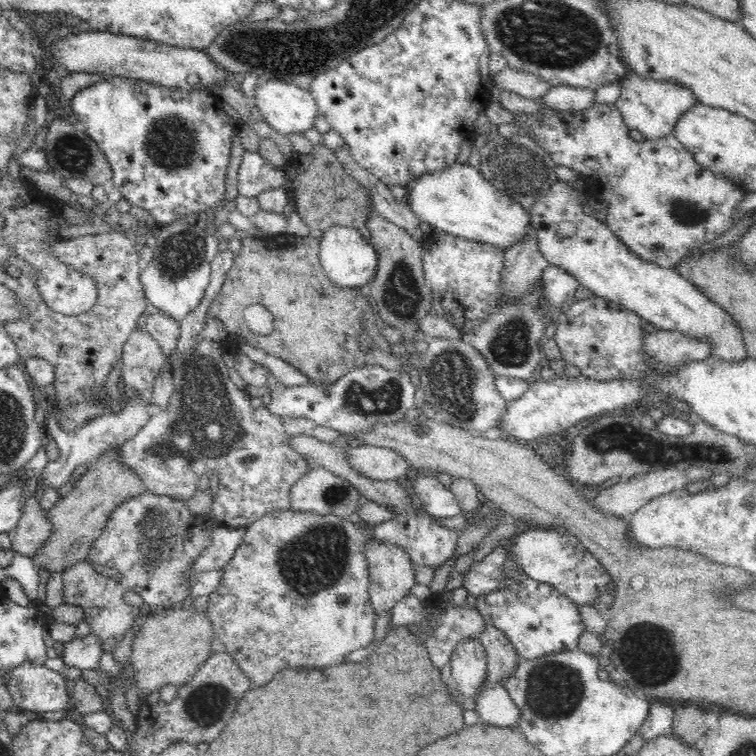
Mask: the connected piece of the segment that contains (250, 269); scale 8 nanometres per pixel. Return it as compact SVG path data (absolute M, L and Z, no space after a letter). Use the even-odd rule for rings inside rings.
M311 235L302 238L288 238L284 244L262 242L261 236L241 239L238 255L226 273L220 292L209 304L205 322L217 318L232 328L244 330L242 335L247 344L256 346L272 356L292 364L305 374L310 382L331 384L348 372L365 366L380 365L382 368L410 372L411 368L422 368L422 356L411 354L394 355L390 343L378 344L367 351L360 350L358 338L364 328L375 328L372 306L359 288L346 288L332 282L319 259L319 239ZM251 304L262 304L274 314L274 332L266 336L253 333L248 326L240 326L243 310Z

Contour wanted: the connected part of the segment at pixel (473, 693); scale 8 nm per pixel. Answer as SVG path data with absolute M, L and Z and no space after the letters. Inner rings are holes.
M479 639L462 640L451 654L451 676L464 698L475 699L487 680L487 652Z

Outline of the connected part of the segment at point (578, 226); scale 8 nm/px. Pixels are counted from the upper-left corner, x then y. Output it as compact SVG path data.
M556 180L550 186L550 190L544 196L540 196L531 208L531 224L535 229L538 250L550 265L557 266L560 270L571 274L579 284L591 290L594 295L614 301L634 311L648 324L655 324L662 330L676 330L690 337L706 339L712 345L714 357L730 362L748 357L741 330L726 310L712 302L689 280L680 276L674 268L664 268L634 255L616 235L612 235L606 224L586 214L582 204L584 204L584 199L576 194L571 184Z

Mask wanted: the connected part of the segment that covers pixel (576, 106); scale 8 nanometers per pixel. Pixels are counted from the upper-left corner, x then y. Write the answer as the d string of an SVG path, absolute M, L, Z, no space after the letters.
M572 86L552 87L546 97L539 101L542 107L550 107L558 112L586 110L594 104L595 91Z

